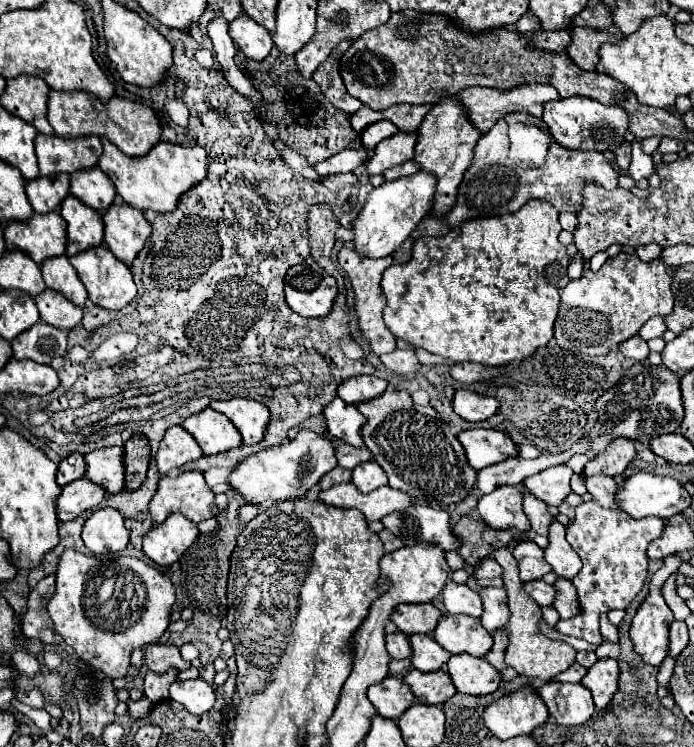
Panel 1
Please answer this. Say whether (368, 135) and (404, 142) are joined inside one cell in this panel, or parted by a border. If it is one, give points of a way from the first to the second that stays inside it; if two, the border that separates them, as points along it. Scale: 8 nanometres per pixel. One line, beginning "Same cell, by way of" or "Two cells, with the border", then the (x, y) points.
Two cells, with the border (368, 152), (371, 152), (373, 149), (375, 149), (375, 147), (381, 141), (383, 141), (383, 139), (388, 139), (389, 137), (396, 135), (400, 130)

